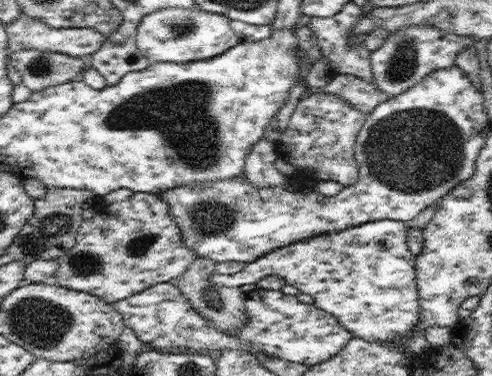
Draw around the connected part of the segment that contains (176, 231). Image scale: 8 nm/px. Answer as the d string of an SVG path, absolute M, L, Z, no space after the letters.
M133 192L126 200L101 204L101 209L82 223L75 239L74 246L58 259L59 267L53 280L60 286L92 294L108 304L122 301L155 284L173 282L198 257L181 238L180 227L172 220L169 206L158 194L147 192Z

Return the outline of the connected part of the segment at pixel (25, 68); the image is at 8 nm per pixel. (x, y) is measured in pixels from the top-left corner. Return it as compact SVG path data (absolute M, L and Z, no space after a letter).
M25 49L10 52L10 63L33 92L73 82L87 67L87 60L52 51Z

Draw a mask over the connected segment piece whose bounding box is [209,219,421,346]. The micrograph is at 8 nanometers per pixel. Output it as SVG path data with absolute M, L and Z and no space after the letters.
M384 219L350 227L334 234L305 238L273 250L254 262L246 263L239 273L226 275L215 272L209 279L220 286L240 287L246 284L255 285L262 277L276 274L282 277L286 284L308 294L318 308L333 314L344 328L353 332L354 338L403 346L411 330L418 324L421 311L415 277L417 257L410 252L407 245L407 226L406 222Z

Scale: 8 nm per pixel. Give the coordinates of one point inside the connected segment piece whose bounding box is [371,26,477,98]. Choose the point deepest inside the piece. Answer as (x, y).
(407, 56)

